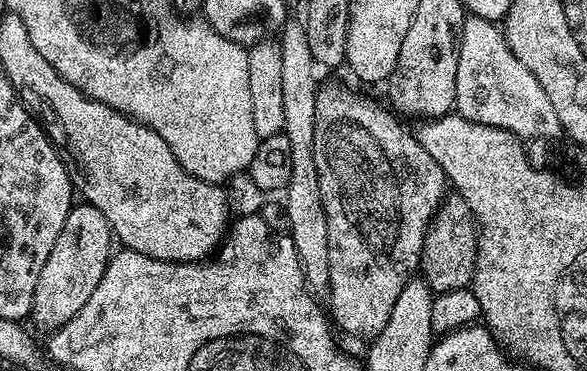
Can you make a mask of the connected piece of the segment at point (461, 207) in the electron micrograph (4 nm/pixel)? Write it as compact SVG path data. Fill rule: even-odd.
M447 195L426 232L422 247L420 272L434 293L471 287L478 258L479 235L480 229L472 214L472 206L468 206L466 199L460 195Z

